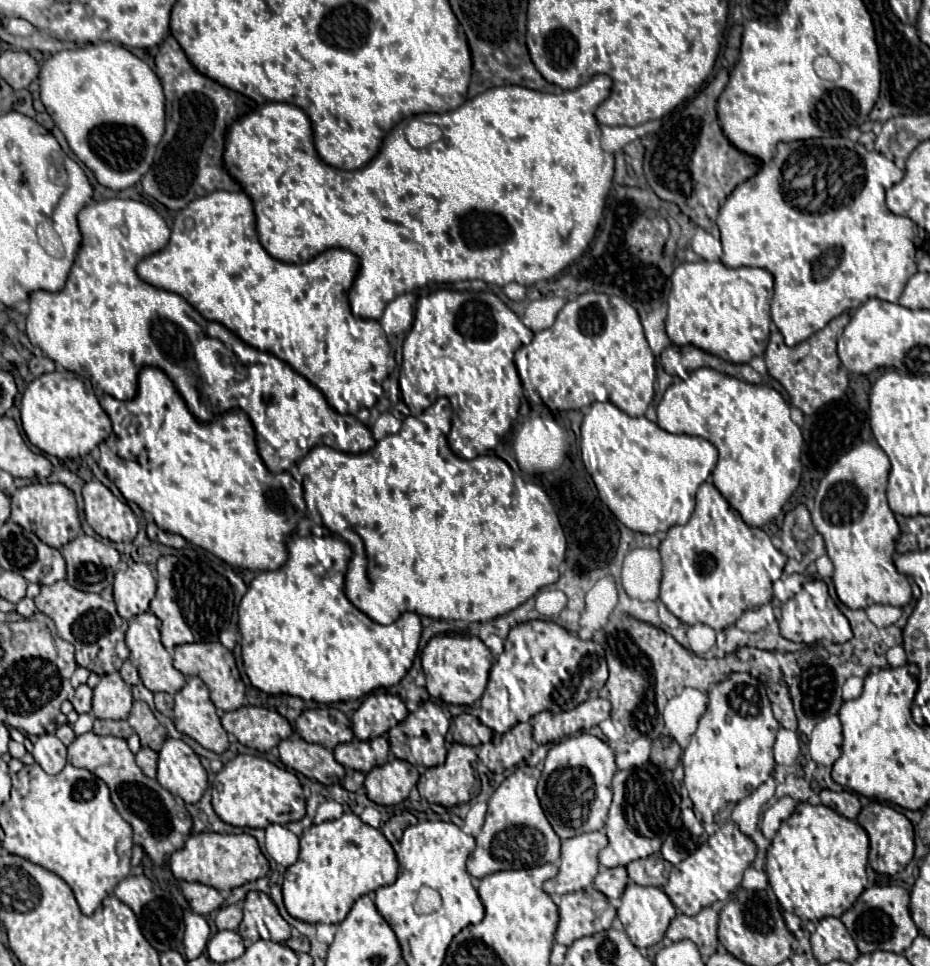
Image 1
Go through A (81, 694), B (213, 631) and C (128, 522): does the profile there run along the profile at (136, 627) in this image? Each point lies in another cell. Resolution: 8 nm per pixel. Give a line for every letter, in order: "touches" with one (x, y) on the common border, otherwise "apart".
A: apart
B: touches (159, 631)
C: apart

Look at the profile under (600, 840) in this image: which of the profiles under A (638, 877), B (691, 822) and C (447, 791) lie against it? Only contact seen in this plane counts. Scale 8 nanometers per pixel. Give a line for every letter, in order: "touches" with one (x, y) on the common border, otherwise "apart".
A: apart
B: apart
C: apart

